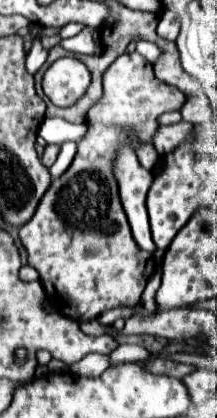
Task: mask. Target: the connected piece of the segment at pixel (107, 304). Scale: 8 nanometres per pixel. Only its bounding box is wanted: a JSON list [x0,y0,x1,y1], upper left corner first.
[19,54,185,322]

